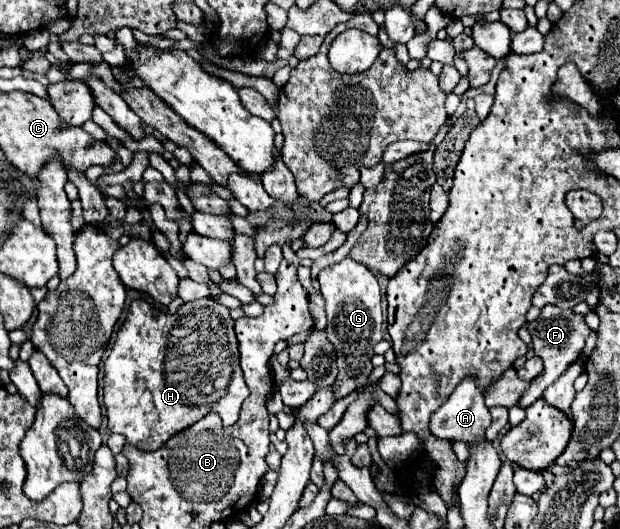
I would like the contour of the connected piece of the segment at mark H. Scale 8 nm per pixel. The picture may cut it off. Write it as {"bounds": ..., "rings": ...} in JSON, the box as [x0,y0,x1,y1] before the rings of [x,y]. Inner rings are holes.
{"bounds":[103,297,249,451],"rings":[[[211,297],[185,303],[177,315],[161,313],[143,299],[133,301],[127,319],[117,333],[113,351],[105,361],[103,383],[109,431],[123,435],[129,445],[143,451],[163,447],[173,435],[197,423],[211,411],[221,415],[223,425],[233,425],[239,419],[243,401],[249,397],[249,387],[245,385],[239,365],[239,345],[233,331],[233,319],[229,317],[229,309],[217,305]]]}

